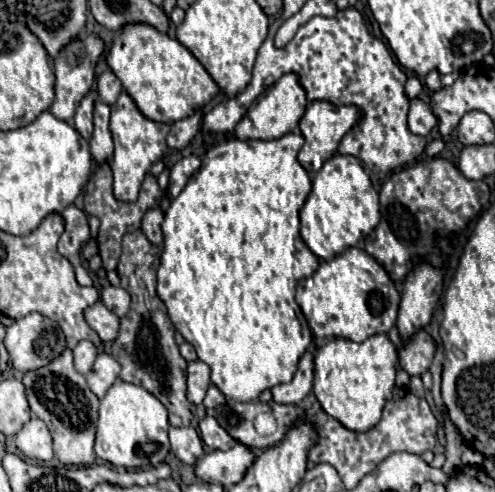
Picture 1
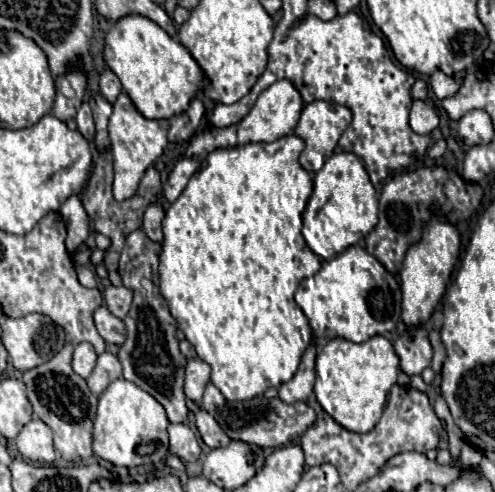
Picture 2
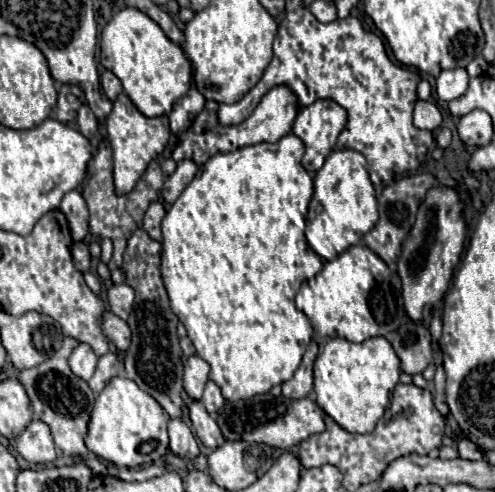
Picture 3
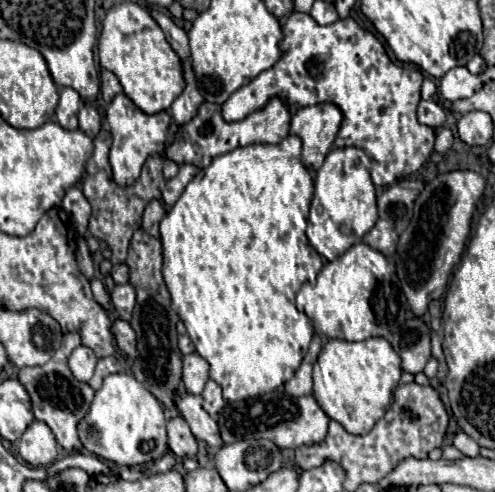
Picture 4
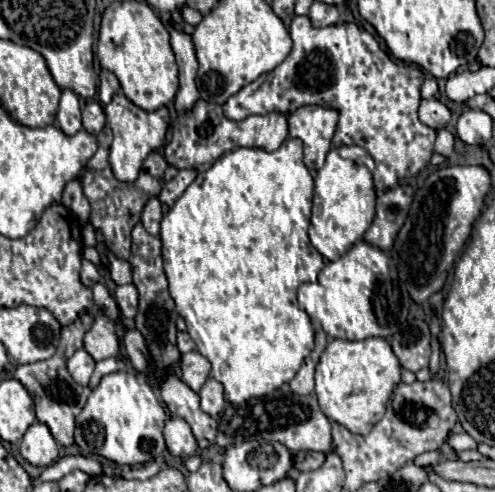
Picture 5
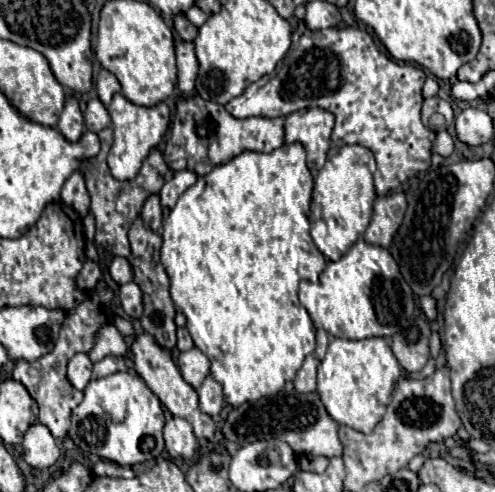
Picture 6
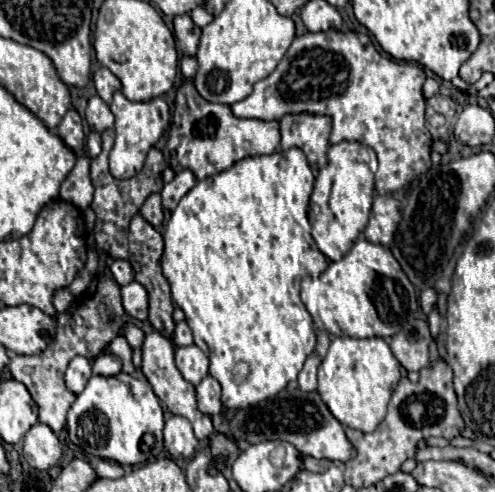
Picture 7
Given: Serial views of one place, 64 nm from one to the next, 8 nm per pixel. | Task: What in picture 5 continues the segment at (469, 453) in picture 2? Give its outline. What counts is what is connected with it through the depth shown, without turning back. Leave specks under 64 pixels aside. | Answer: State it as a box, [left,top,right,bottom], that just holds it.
[448,432,478,450]

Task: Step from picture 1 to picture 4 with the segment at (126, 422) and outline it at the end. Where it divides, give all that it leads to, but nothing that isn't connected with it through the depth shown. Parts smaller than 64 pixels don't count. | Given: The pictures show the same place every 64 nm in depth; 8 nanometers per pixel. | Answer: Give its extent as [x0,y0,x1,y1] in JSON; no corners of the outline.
[78,374,168,466]

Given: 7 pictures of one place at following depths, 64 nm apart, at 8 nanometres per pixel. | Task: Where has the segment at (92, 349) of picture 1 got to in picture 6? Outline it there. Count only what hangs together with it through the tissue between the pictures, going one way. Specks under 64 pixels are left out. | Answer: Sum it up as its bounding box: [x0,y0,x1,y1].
[68,354,92,390]

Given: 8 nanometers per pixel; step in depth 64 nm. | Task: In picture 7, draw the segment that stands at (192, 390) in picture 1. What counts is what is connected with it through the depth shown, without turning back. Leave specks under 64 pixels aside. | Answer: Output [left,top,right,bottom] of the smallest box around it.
[176,346,208,386]

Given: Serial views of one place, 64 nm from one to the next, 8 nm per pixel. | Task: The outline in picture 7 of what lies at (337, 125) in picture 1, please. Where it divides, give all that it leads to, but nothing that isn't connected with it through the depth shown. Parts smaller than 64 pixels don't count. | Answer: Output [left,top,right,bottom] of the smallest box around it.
[280,114,332,174]

